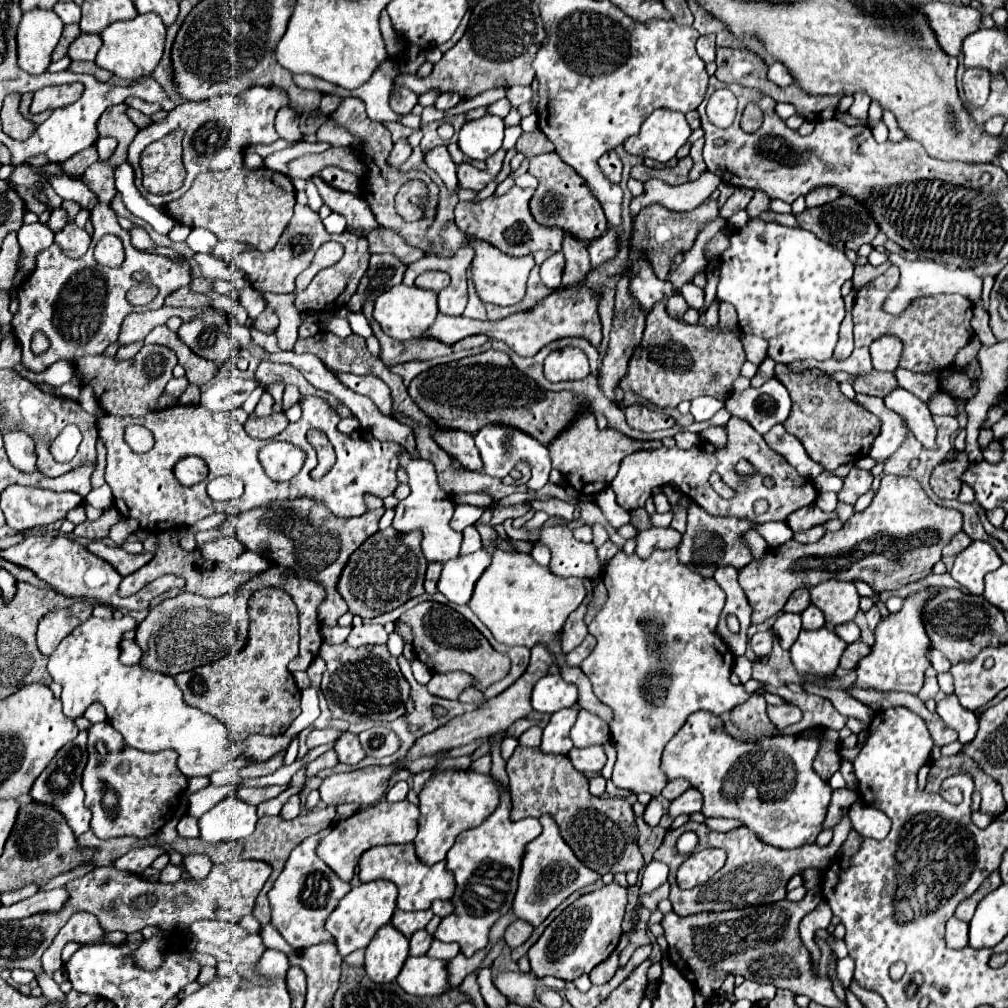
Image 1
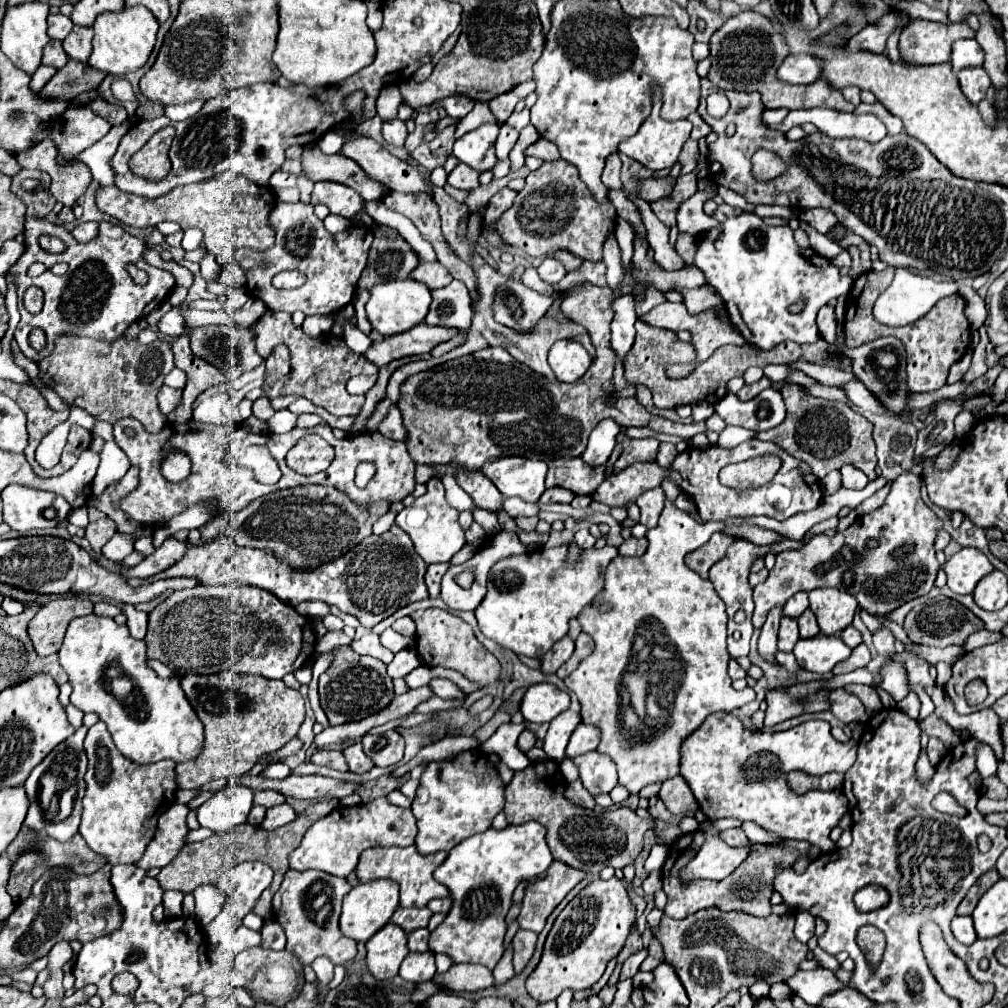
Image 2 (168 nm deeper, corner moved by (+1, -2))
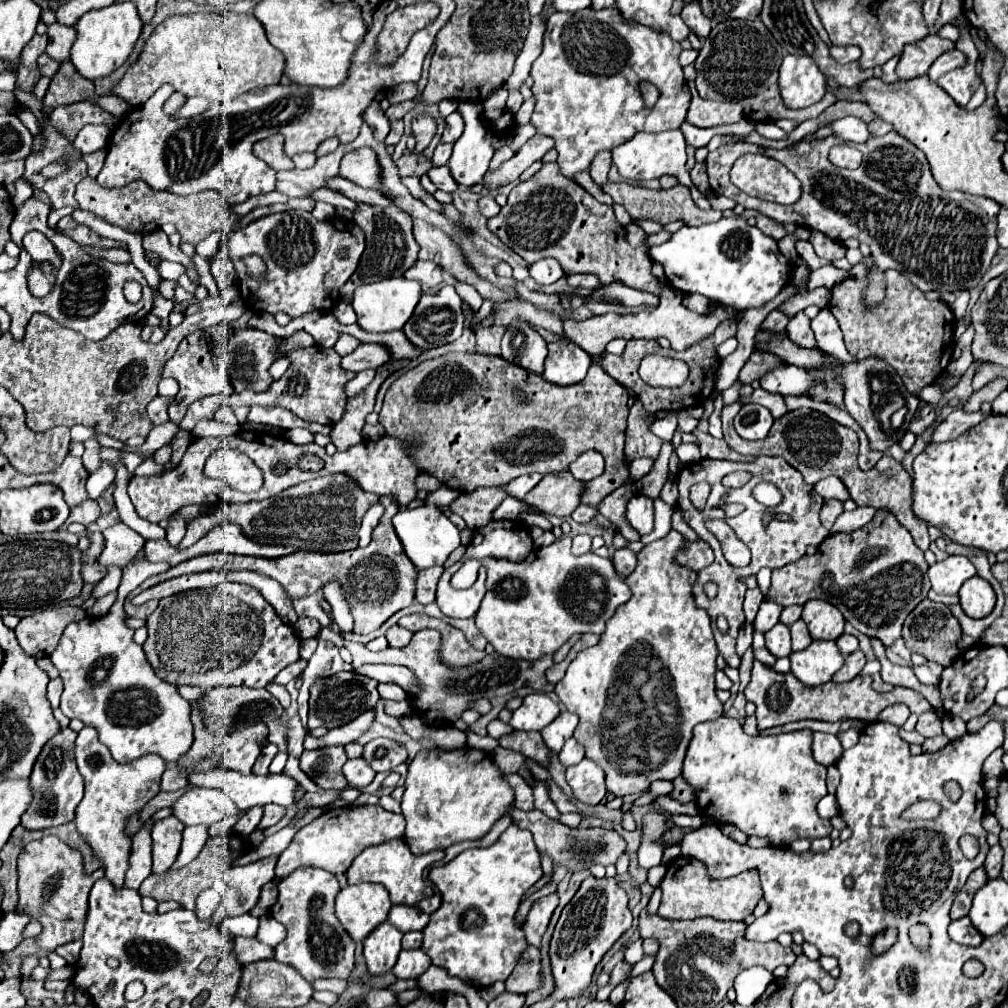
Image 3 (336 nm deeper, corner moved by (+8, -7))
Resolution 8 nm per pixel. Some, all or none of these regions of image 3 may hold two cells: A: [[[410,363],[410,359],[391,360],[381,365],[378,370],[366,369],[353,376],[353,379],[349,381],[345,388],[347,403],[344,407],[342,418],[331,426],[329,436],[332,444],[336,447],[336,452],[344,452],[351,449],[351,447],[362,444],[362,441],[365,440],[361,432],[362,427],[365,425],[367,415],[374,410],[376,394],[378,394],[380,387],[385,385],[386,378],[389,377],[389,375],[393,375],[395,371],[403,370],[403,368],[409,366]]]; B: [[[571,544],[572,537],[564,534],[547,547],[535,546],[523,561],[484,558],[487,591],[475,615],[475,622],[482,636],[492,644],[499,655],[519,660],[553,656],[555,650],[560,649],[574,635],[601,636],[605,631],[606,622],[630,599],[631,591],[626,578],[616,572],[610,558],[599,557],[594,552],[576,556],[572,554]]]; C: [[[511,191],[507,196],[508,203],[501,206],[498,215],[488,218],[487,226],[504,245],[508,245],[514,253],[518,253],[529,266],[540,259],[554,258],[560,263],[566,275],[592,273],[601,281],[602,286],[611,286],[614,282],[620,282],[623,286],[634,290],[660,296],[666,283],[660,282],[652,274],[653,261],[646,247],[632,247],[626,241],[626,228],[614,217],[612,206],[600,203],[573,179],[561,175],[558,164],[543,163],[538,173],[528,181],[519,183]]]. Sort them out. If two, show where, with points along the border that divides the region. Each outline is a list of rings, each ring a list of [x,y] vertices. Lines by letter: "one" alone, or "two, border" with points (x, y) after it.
A: two, border (376, 370), (373, 379), (368, 384), (356, 394), (347, 398)
B: one
C: one

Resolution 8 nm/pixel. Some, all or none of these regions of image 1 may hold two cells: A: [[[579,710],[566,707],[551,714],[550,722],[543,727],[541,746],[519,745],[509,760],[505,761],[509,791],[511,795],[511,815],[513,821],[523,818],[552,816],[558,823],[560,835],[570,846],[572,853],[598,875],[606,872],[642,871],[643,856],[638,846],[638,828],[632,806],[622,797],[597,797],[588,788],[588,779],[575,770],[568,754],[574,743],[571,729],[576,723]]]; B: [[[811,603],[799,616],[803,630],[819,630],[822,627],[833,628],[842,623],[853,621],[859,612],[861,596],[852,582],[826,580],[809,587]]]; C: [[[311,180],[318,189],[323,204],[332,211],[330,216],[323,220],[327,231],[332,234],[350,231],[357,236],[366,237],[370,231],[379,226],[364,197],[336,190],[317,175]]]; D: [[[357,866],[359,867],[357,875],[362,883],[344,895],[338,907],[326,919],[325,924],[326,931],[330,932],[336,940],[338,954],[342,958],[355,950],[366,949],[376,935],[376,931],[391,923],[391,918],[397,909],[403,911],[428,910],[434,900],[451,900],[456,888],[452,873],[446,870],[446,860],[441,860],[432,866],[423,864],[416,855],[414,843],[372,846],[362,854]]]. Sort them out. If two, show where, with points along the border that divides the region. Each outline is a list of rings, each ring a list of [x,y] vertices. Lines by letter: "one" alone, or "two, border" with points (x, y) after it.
A: two, border (539, 746), (545, 753), (566, 755)
B: two, border (810, 603), (813, 603), (819, 609), (826, 625)
C: two, border (332, 212), (339, 213), (343, 217), (346, 221), (347, 230)
D: two, border (362, 883), (371, 879), (388, 879), (398, 892), (396, 897), (397, 908)

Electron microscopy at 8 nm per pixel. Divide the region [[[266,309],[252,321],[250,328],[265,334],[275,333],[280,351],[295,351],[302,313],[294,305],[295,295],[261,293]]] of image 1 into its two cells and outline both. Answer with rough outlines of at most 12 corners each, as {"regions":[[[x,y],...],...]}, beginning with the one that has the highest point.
{"regions":[[[261,293],[275,309],[280,351],[295,351],[302,313],[295,295]],[[266,306],[250,328],[265,334],[278,329],[275,309]]]}

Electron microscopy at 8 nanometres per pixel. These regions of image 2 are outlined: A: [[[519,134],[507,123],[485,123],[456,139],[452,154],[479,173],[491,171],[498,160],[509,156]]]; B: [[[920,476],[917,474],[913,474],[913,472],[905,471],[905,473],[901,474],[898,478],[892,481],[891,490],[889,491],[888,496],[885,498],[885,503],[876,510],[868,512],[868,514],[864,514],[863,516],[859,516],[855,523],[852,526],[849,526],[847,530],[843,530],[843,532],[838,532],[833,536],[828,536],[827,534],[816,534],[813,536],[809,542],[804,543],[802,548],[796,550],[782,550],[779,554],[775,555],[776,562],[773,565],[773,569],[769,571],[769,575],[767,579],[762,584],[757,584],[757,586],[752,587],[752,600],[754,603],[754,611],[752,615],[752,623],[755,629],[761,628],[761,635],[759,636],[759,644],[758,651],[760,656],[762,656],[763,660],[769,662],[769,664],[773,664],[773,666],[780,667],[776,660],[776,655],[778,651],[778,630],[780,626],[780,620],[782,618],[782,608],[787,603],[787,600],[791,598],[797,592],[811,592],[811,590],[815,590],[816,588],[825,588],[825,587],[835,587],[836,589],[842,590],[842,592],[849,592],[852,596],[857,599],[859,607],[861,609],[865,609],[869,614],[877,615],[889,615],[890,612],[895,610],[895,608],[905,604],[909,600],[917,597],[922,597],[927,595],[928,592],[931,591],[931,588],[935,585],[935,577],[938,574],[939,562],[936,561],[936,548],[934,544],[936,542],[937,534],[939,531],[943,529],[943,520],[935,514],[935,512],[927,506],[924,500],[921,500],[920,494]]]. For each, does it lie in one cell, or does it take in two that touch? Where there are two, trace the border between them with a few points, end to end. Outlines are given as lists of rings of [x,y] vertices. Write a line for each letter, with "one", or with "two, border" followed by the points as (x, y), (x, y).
A: two, border (500, 125), (493, 147), (497, 160)
B: two, border (781, 608), (773, 607), (766, 614), (761, 628)

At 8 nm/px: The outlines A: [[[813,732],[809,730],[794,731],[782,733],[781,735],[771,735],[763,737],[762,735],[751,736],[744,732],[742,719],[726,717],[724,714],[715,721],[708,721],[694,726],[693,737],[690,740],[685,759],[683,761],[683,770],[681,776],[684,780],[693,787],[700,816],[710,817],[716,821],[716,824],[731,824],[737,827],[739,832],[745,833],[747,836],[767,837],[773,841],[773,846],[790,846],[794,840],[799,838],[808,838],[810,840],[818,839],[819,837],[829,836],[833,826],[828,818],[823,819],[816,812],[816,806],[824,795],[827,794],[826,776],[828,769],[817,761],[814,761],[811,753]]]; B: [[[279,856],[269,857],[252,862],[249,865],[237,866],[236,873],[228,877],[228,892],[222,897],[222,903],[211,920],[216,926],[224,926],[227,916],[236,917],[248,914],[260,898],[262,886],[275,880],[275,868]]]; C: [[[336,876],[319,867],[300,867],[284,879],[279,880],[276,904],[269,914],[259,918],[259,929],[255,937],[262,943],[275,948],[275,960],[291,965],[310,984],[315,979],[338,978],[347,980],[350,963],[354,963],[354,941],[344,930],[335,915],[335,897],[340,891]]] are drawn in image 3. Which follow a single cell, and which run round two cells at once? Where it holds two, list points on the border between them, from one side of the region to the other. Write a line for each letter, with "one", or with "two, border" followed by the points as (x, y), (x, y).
A: one
B: one
C: two, border (269, 914), (286, 930), (285, 936), (275, 948)

